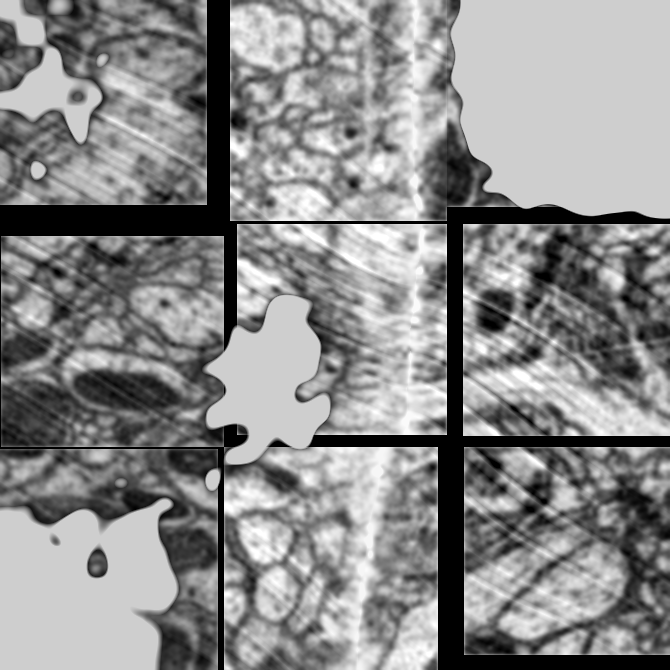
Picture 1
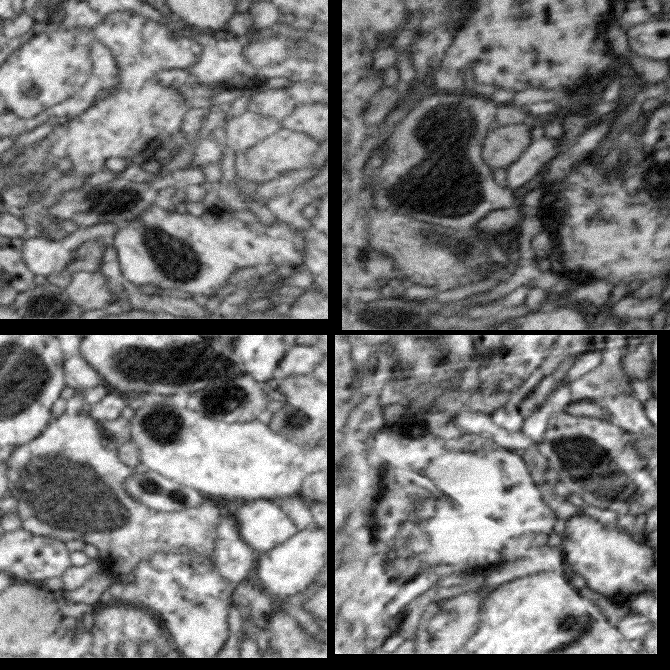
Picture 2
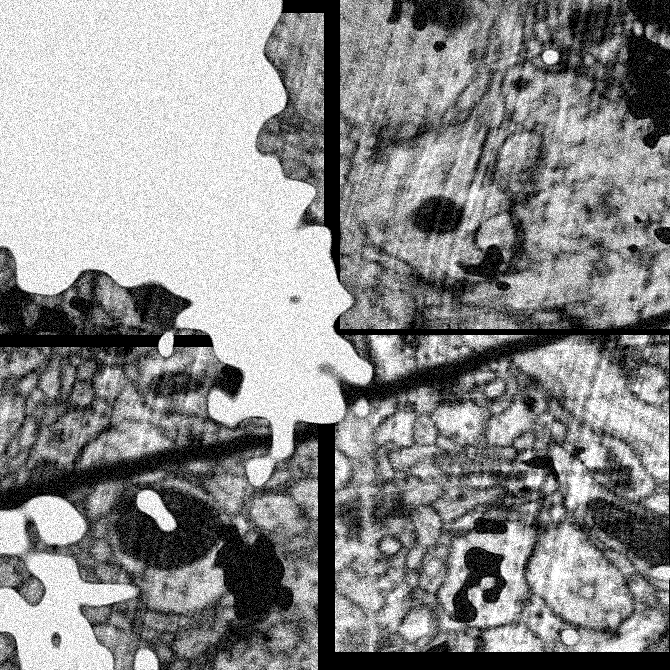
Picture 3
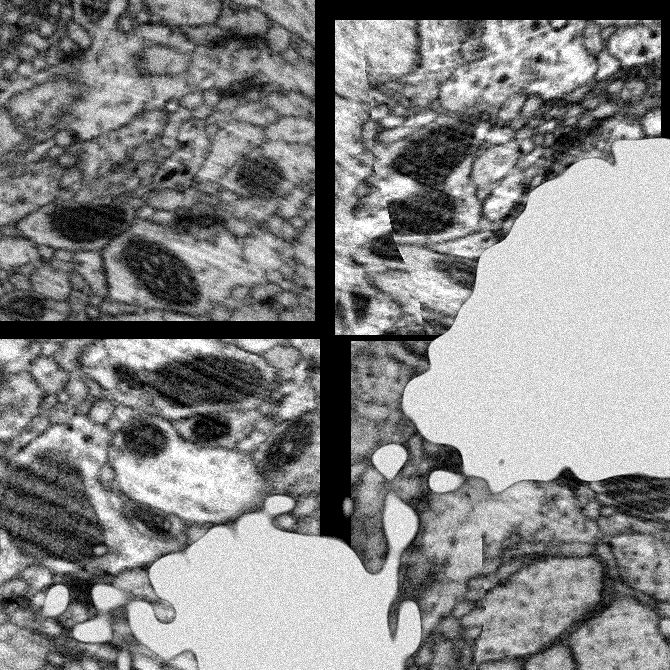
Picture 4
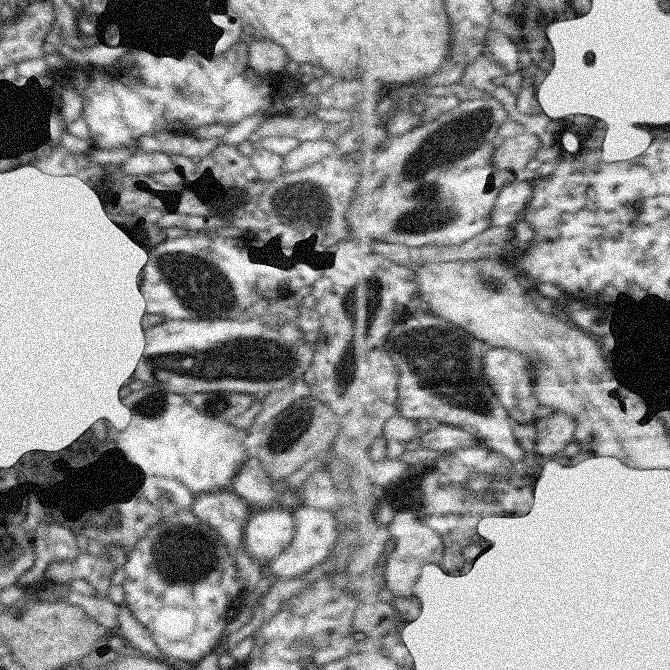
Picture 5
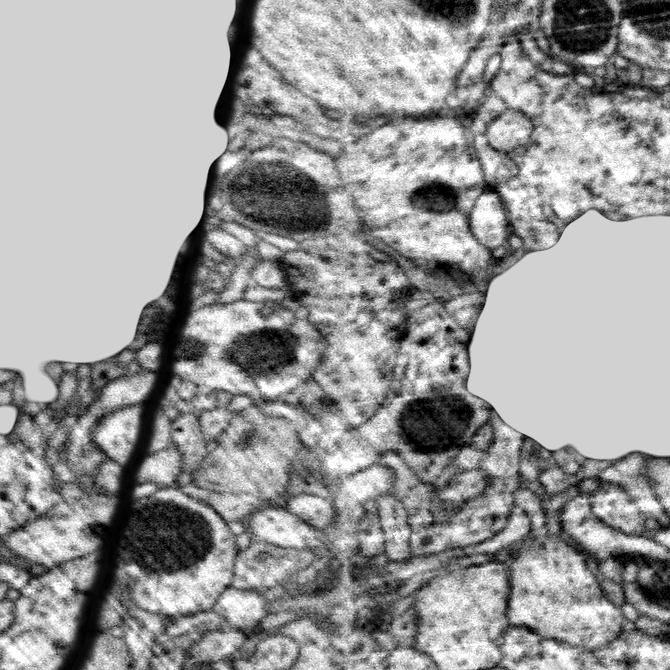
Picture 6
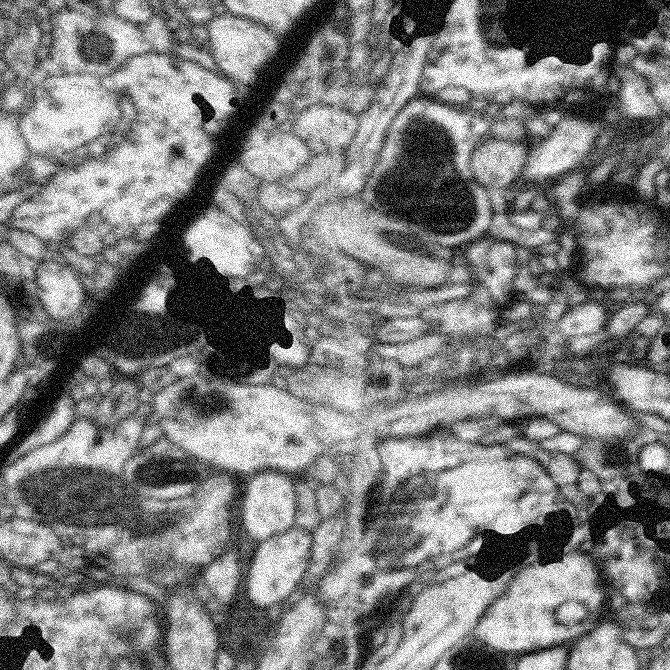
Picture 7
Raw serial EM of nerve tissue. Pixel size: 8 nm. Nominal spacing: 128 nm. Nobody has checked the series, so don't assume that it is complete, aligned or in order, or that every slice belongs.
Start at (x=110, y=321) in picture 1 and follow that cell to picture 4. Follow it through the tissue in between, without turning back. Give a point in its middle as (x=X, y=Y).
(x=46, y=280)

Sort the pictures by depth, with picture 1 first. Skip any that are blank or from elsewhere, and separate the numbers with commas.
1, 7, 2, 4, 5, 3, 6

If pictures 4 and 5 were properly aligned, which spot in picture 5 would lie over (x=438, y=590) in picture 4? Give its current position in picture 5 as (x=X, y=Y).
(x=439, y=559)

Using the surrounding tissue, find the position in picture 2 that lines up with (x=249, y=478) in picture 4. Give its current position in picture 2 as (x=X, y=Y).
(x=259, y=448)

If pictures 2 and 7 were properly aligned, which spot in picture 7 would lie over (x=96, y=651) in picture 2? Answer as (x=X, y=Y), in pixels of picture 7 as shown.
(x=74, y=640)

